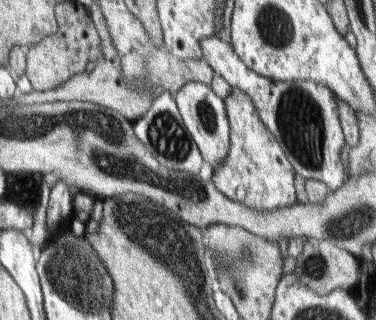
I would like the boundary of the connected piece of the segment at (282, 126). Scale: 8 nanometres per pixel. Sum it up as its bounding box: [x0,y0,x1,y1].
[201,36,346,191]

